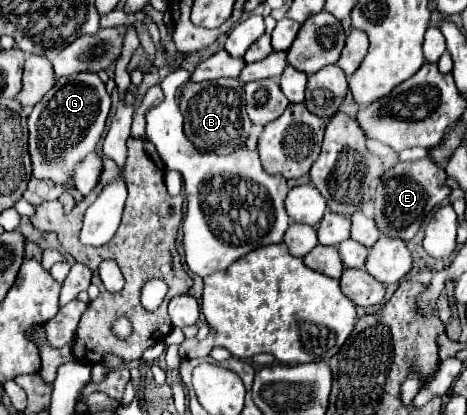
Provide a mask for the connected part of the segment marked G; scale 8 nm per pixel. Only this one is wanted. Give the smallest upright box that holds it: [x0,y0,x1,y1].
[28,72,110,184]

